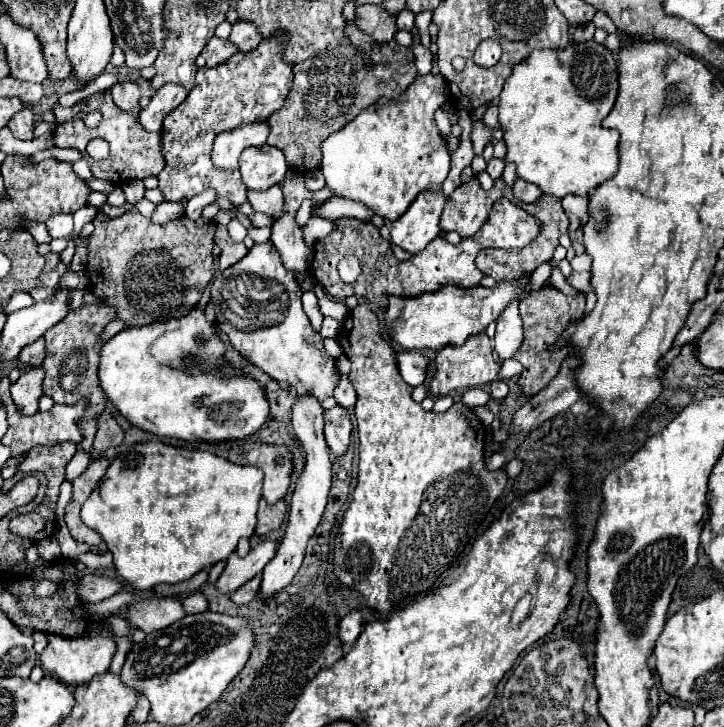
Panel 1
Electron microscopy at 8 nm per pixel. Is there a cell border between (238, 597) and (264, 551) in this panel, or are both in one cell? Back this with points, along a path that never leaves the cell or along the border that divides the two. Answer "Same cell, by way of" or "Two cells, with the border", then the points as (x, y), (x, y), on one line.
Two cells, with the border (230, 595), (233, 592), (235, 592), (235, 590), (241, 588), (243, 584), (246, 584), (249, 580), (252, 580), (255, 576), (262, 575)

